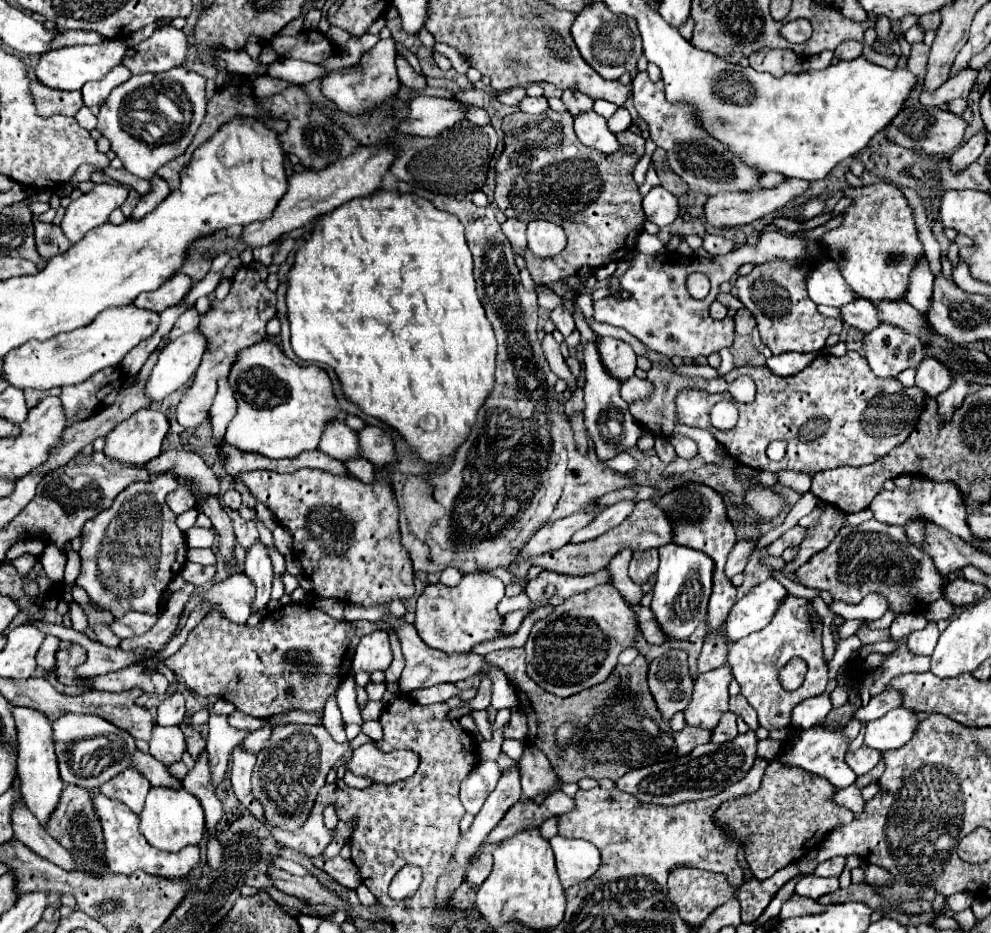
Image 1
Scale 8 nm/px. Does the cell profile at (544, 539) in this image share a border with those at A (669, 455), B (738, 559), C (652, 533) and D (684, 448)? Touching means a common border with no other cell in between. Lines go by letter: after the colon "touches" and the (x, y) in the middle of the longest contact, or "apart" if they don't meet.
A: apart
B: apart
C: touches (546, 551)
D: apart

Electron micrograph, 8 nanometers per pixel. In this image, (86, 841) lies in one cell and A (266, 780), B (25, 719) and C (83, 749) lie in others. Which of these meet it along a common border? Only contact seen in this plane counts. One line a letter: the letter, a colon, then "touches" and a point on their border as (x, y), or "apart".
A: apart
B: touches (56, 805)
C: touches (78, 785)

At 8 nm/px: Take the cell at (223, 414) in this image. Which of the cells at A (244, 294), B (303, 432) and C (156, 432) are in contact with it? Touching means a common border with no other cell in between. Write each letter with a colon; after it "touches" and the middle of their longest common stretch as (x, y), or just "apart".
A: touches (215, 395)
B: touches (236, 406)
C: apart

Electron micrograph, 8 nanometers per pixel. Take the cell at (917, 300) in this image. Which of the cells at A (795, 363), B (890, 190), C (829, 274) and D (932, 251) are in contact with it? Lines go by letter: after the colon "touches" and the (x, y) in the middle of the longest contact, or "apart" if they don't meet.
A: apart
B: touches (912, 275)
C: apart
D: touches (929, 267)

